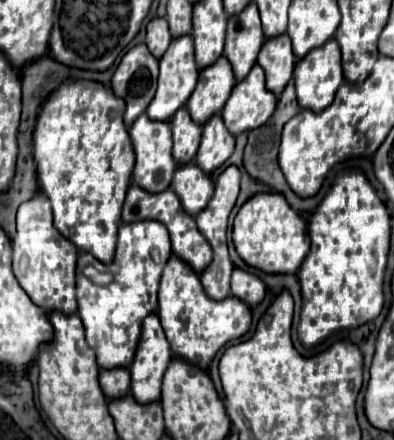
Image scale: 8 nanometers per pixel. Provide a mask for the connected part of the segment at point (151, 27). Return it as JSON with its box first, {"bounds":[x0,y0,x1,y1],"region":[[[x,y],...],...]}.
{"bounds":[146,18,172,58],"region":[[[152,18],[146,26],[146,46],[150,48],[150,52],[156,58],[160,58],[166,52],[170,40],[172,40],[172,36],[170,36],[166,18]]]}

